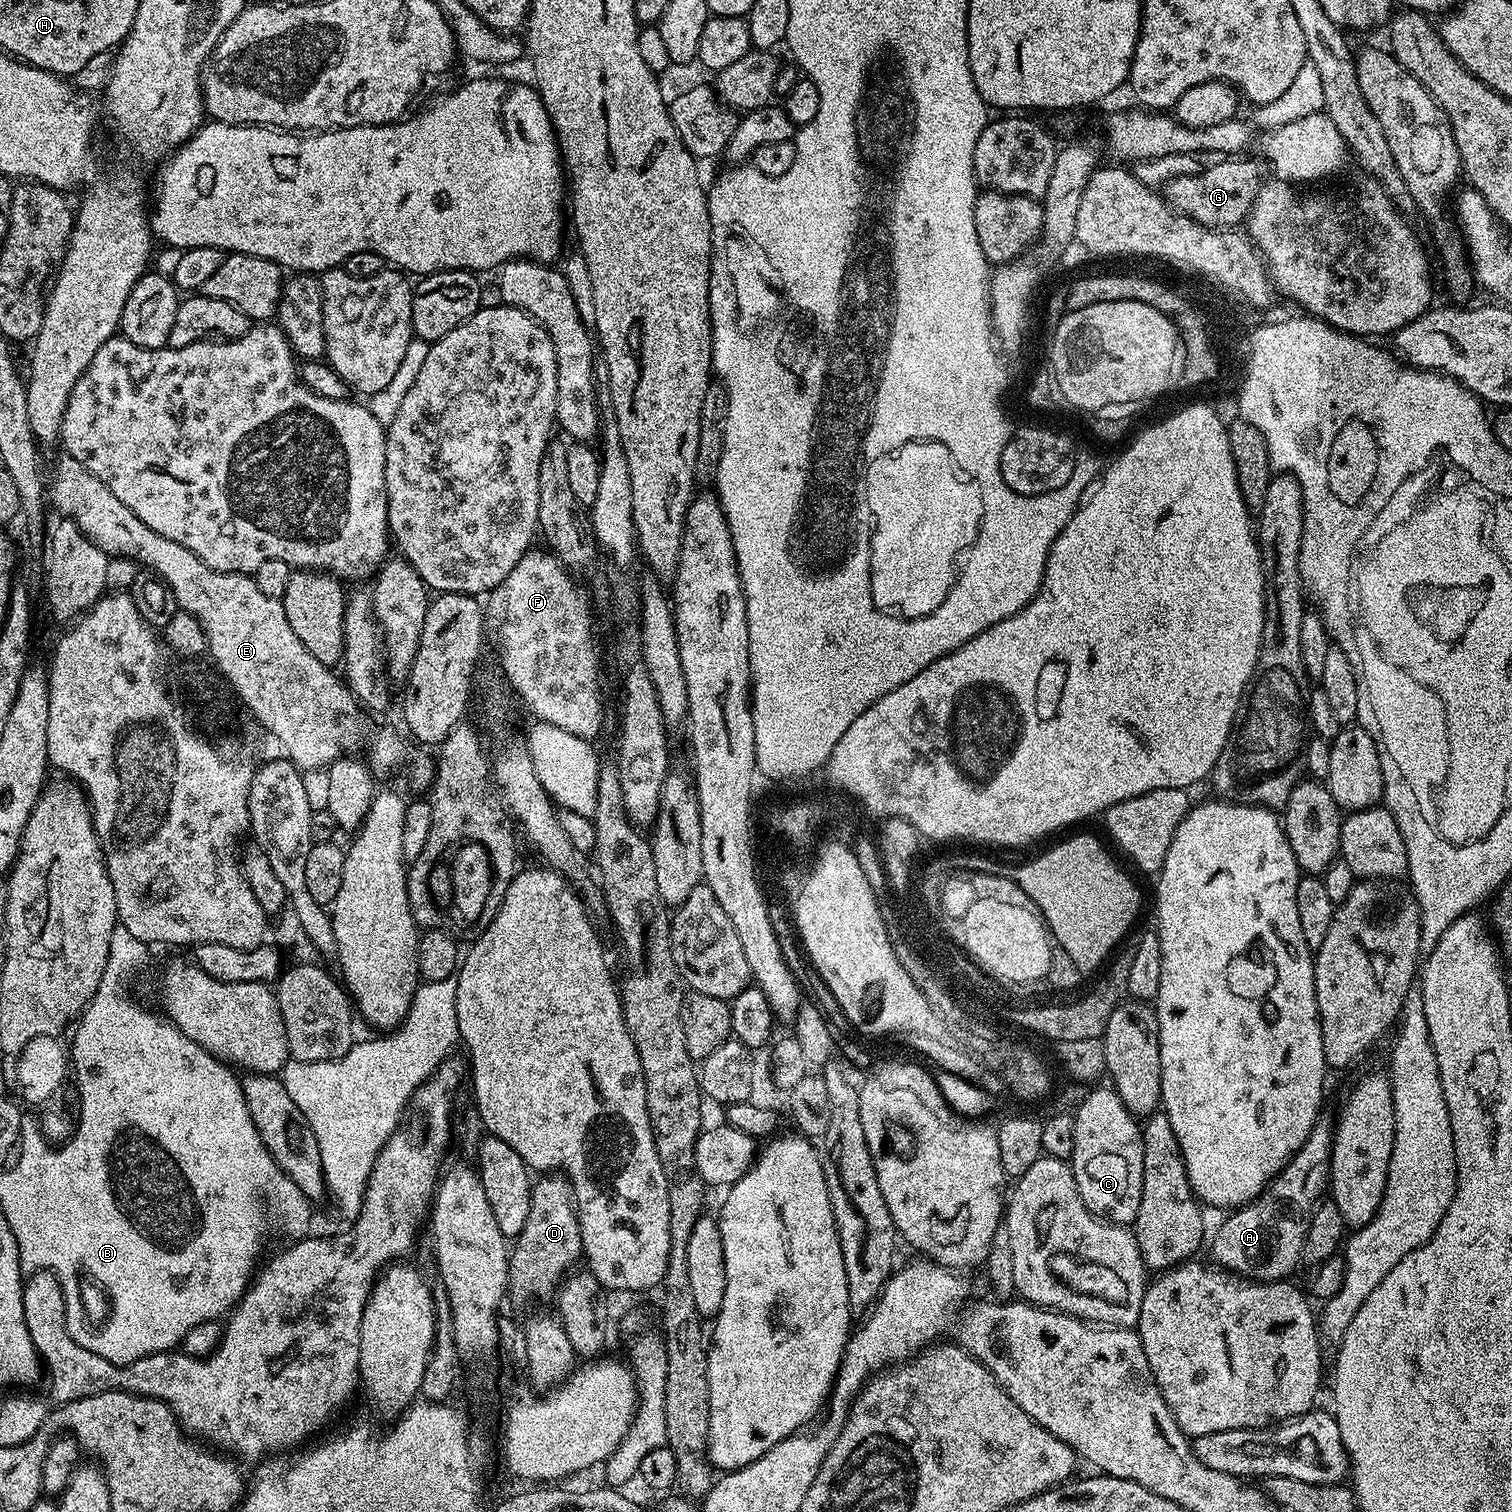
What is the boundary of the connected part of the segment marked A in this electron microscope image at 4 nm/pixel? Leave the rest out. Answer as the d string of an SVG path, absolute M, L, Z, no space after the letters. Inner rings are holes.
M1317 1119L1306 1142L1271 1184L1249 1204L1229 1211L1216 1233L1211 1233L1213 1265L1252 1282L1280 1282L1291 1277L1288 1275L1304 1254L1308 1223L1330 1184L1334 1124L1324 1119Z

